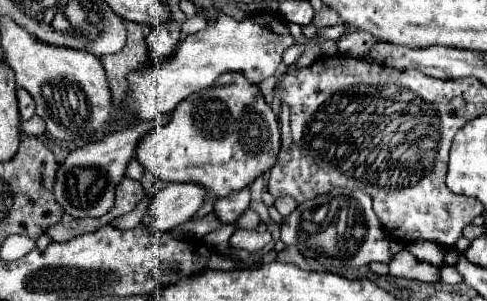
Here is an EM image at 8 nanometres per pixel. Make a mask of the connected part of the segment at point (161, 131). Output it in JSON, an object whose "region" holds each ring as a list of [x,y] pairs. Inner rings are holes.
{"region":[[[234,75],[232,85],[210,87],[208,91],[202,91],[202,95],[192,95],[180,103],[168,125],[156,127],[140,139],[136,159],[164,183],[196,183],[206,189],[208,197],[220,199],[246,189],[256,177],[270,171],[278,151],[280,127],[272,107],[264,101],[256,85]],[[212,101],[224,111],[206,113],[204,105],[210,103],[212,107]]]}

